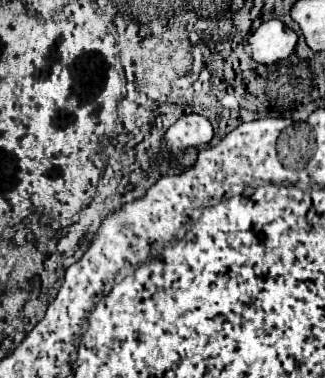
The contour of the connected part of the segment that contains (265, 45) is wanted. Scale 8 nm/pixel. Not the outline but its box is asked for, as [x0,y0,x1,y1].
[249,19,297,65]

